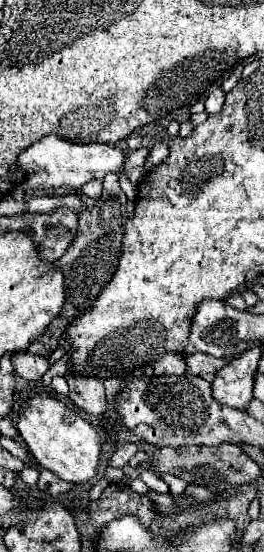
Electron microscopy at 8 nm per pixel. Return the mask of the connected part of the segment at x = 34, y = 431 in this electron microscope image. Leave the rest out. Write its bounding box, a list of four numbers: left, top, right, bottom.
[16,394,100,482]

